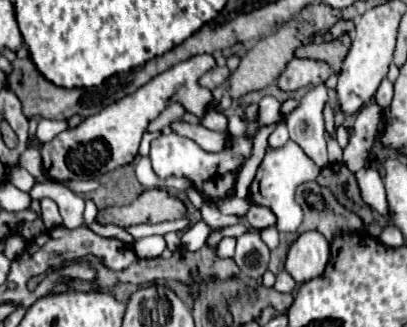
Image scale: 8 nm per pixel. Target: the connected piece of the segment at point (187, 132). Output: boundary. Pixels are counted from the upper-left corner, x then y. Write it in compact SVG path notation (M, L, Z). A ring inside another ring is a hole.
M181 120L171 124L171 128L173 128L173 132L195 140L205 152L221 152L227 146L231 146L231 140L233 140L231 134L227 134L227 132L213 132L201 124L187 124Z

